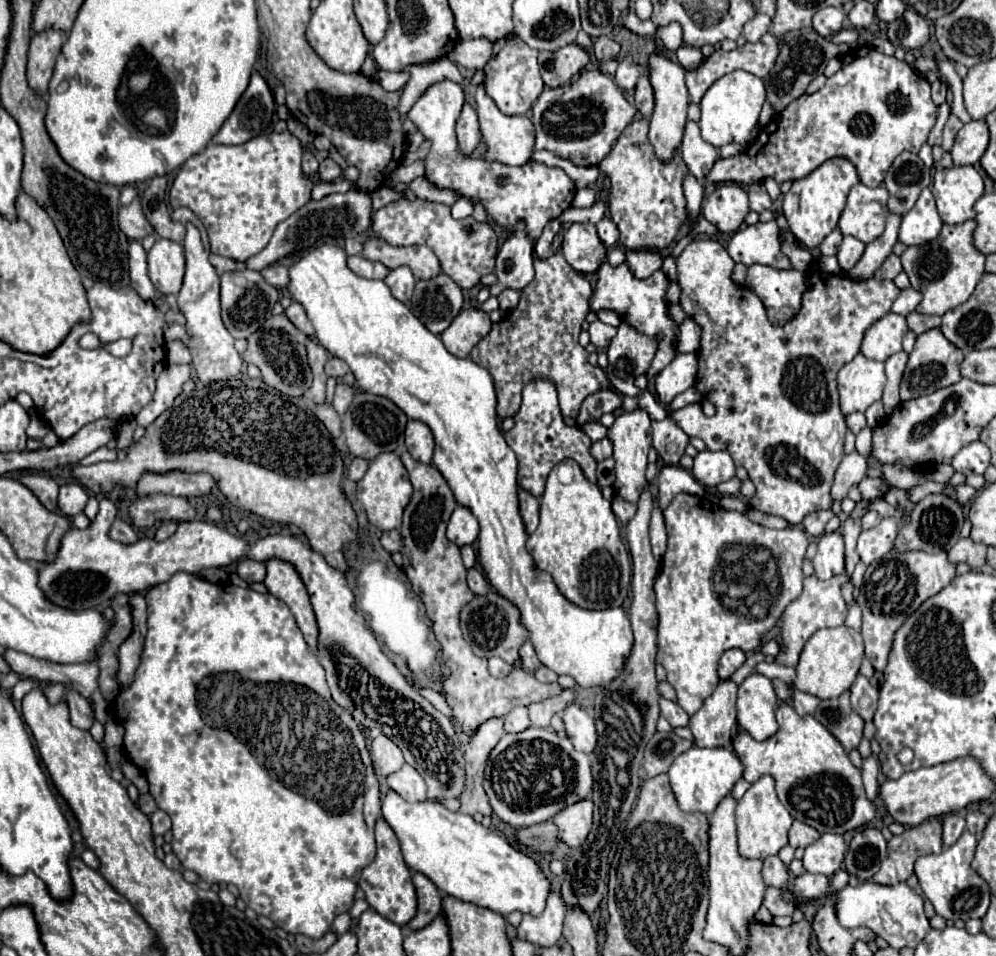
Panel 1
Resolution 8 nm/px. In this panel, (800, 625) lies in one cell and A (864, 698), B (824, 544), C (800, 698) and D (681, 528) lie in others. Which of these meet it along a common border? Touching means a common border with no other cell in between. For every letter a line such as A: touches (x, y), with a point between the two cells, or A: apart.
A: apart
B: touches (828, 578)
C: apart
D: touches (792, 600)

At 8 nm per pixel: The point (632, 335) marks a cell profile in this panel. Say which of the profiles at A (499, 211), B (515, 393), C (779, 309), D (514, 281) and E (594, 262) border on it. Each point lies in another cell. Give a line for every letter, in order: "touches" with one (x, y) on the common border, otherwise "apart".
A: apart
B: touches (607, 377)
C: apart
D: apart
E: apart

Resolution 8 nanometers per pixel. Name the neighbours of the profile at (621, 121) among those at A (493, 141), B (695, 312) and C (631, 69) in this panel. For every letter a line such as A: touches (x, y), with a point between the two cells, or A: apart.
A: touches (534, 129)
B: apart
C: touches (619, 86)

